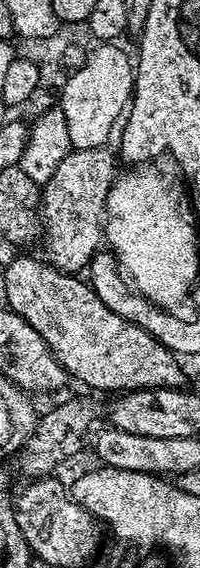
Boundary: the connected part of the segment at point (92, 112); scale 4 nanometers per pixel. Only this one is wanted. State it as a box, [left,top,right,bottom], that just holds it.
[59,43,135,151]

